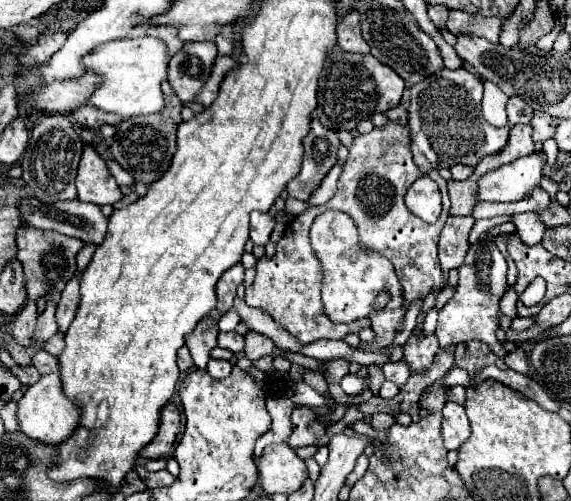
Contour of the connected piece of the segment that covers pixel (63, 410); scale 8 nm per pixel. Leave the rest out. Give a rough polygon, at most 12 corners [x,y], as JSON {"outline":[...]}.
{"outline":[[46,374],[24,392],[20,430],[62,444],[80,422],[60,376]]}

